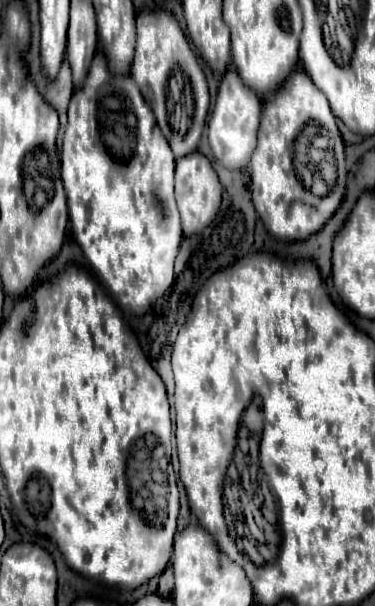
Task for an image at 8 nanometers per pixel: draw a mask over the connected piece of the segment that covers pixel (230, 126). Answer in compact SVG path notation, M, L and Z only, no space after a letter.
M229 68L219 84L217 102L209 120L209 146L213 150L215 160L225 166L227 170L243 170L251 158L251 150L255 150L255 138L259 128L259 114L261 114L261 100L257 94L245 86L235 72Z

